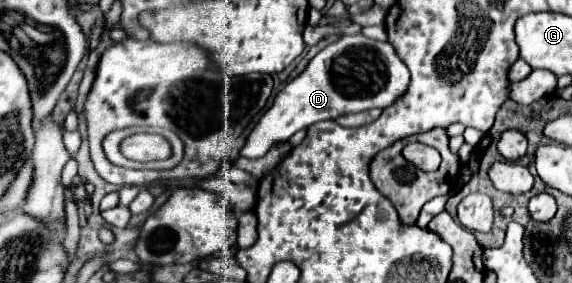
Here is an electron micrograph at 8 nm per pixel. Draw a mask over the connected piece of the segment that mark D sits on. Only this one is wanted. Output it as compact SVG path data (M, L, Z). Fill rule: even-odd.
M363 34L341 36L333 44L325 46L309 62L305 72L301 72L295 80L291 80L277 94L273 106L261 116L259 124L249 134L245 146L241 148L241 156L245 156L245 158L261 158L261 156L265 156L269 152L269 148L275 142L287 142L295 132L305 130L307 126L311 126L315 122L321 122L321 120L335 120L339 116L345 116L345 114L351 114L351 112L363 112L363 110L369 110L369 108L387 108L389 104L393 104L397 100L397 96L401 96L407 90L407 84L409 84L409 70L401 62L401 58L397 56L395 48L389 42L371 40L371 38L367 38Z

